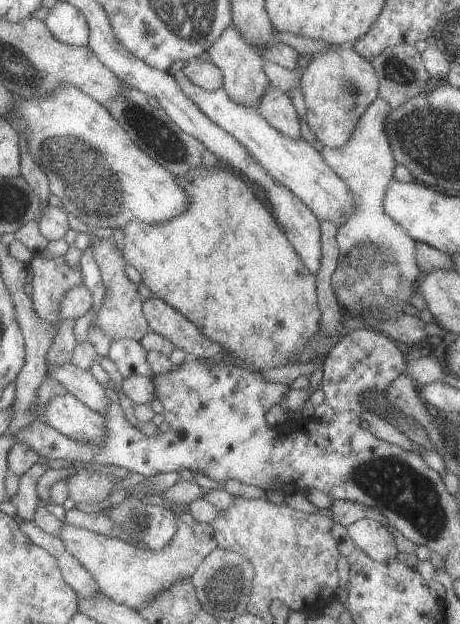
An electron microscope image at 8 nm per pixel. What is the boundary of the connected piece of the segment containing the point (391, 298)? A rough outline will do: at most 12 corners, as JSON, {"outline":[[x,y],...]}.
{"outline":[[378,97],[350,140],[324,145],[354,210],[332,288],[364,318],[403,314],[416,241],[383,208],[397,165]]}

